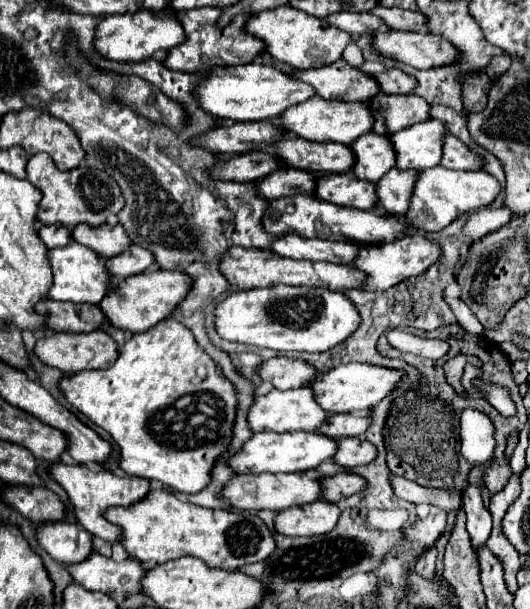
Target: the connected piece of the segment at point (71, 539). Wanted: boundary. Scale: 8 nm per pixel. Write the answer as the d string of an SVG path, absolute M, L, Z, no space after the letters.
M69 521L39 525L37 539L39 539L41 547L63 565L81 563L93 553L91 535L83 529L79 531L79 527Z

